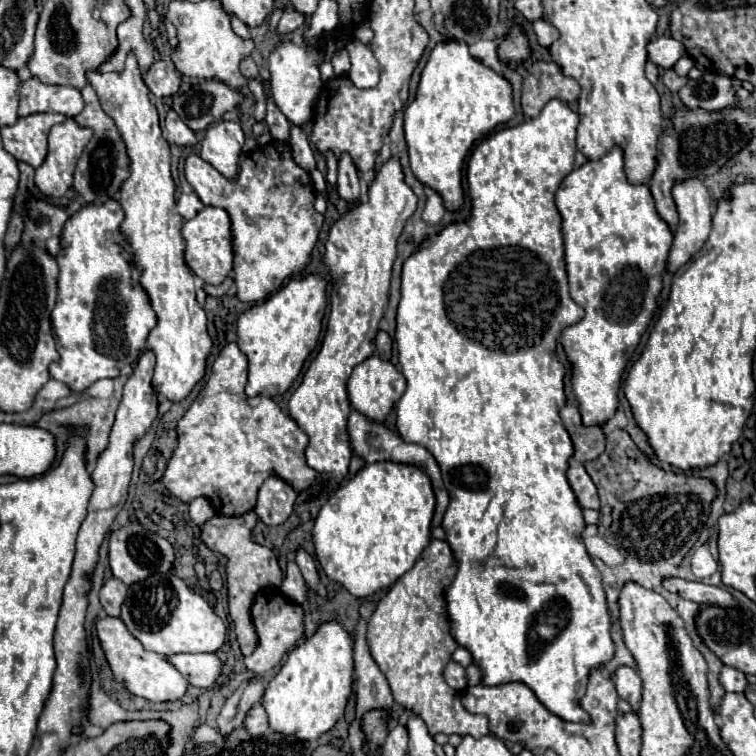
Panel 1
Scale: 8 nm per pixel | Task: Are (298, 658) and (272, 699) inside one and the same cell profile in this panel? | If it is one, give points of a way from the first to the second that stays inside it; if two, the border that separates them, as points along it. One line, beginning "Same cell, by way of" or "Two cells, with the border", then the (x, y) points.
Same cell, by way of (290, 689)

